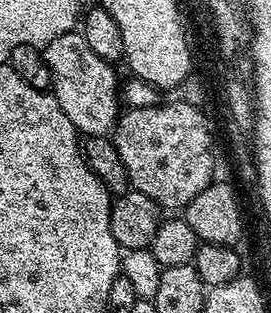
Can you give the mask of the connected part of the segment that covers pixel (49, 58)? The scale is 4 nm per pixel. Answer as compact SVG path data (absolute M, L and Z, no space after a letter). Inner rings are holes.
M80 32L64 33L51 43L44 46L43 56L49 73L53 76L51 92L56 97L59 107L63 107L63 115L71 119L78 134L99 137L108 134L116 126L119 116L117 109L117 73L110 62L104 61L99 55L87 47L87 39Z

